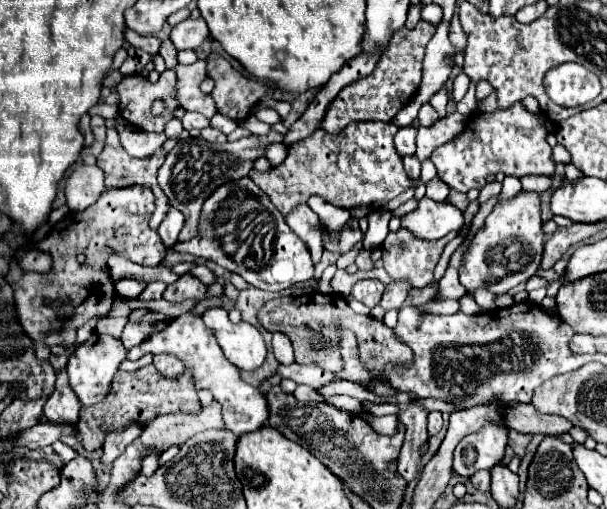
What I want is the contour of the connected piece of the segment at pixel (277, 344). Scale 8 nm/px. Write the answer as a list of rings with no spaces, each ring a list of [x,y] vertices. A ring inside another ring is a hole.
[[[275,333],[275,335],[273,335],[273,353],[275,353],[275,357],[277,357],[277,361],[279,361],[281,365],[291,365],[291,363],[295,363],[291,341],[287,341],[287,337],[285,337],[283,333]]]

